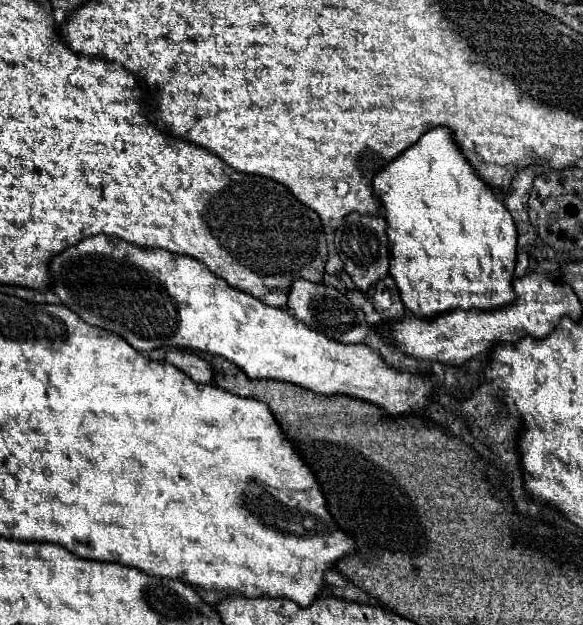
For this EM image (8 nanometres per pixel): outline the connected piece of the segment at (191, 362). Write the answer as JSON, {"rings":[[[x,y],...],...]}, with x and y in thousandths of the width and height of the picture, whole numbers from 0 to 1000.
{"rings":[[[314,565],[314,584],[307,590],[317,594],[338,613],[362,613],[362,606],[365,606],[362,581],[355,581],[352,574],[345,574],[334,565]]]}

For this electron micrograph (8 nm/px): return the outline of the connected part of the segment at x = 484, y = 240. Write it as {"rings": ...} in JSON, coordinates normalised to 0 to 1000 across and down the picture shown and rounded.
{"rings":[[[750,203],[722,216],[698,242],[674,254],[643,286],[640,302],[664,344],[671,389],[667,437],[678,446],[691,488],[719,510],[739,510],[777,494],[846,498],[883,478],[880,437],[887,414],[887,366],[873,338],[849,309],[818,286],[818,277],[791,251],[770,206]]]}

